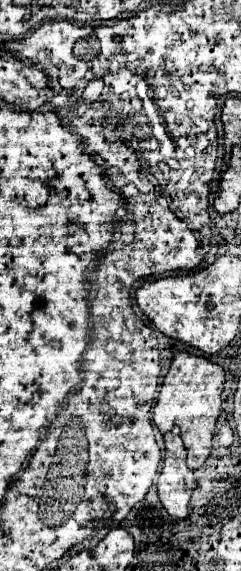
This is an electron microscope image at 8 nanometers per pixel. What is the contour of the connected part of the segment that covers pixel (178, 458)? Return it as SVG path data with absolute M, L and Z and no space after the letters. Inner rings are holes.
M166 434L166 454L164 466L158 478L158 498L166 512L174 520L184 520L188 516L188 502L192 490L196 488L194 474L186 466L186 448L180 434Z

